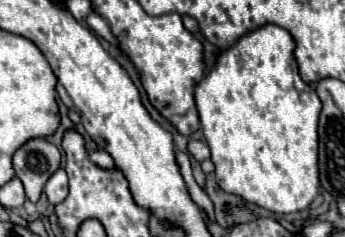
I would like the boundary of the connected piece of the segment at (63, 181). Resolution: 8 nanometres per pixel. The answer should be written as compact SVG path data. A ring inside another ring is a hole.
M59 168L45 184L45 194L49 198L51 204L59 204L67 198L69 192L69 182L67 182L67 172L63 168Z

